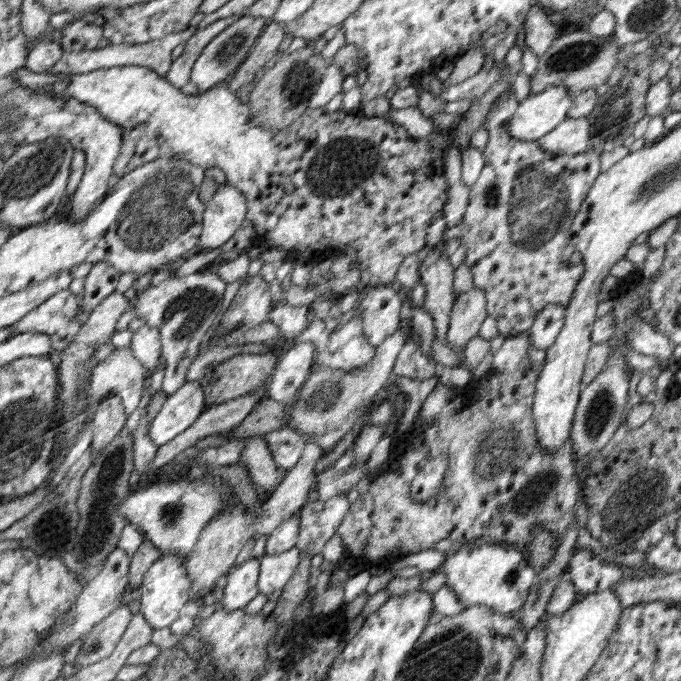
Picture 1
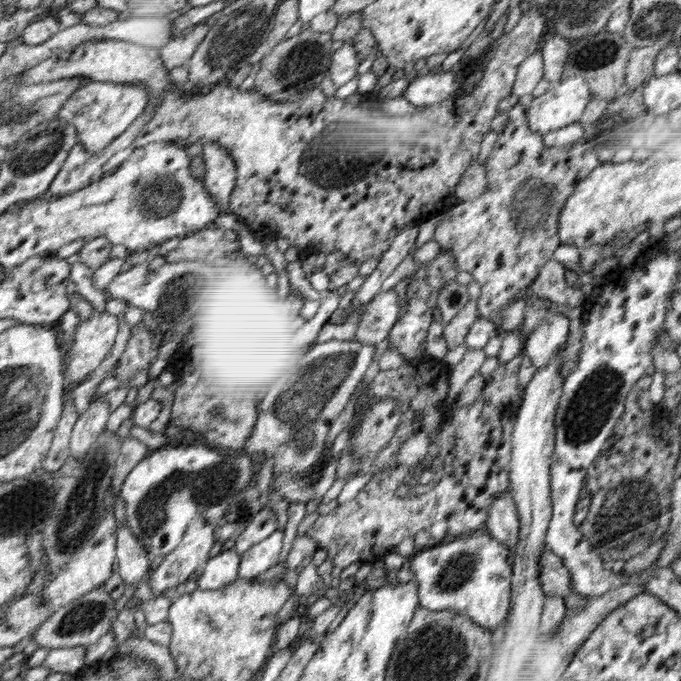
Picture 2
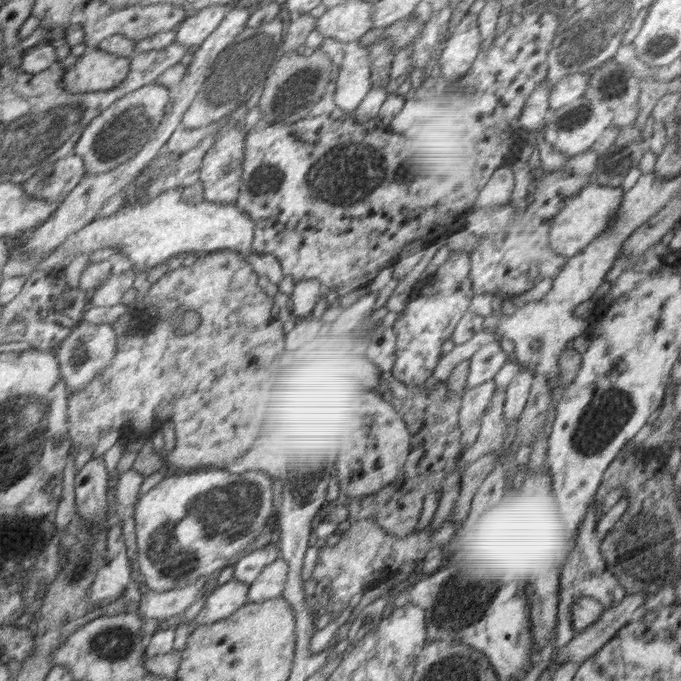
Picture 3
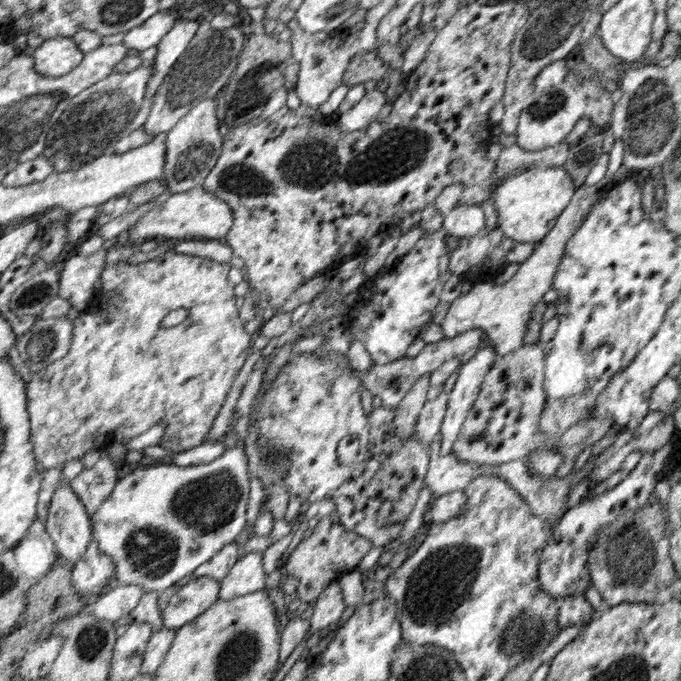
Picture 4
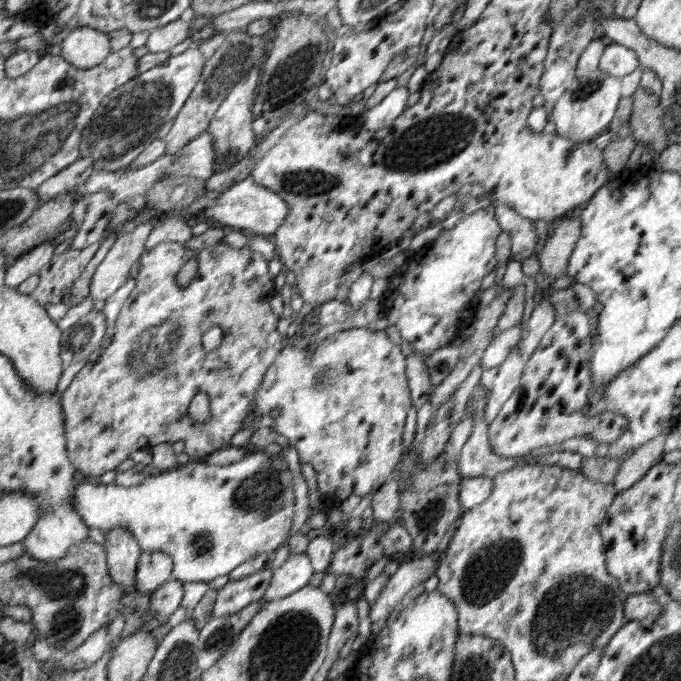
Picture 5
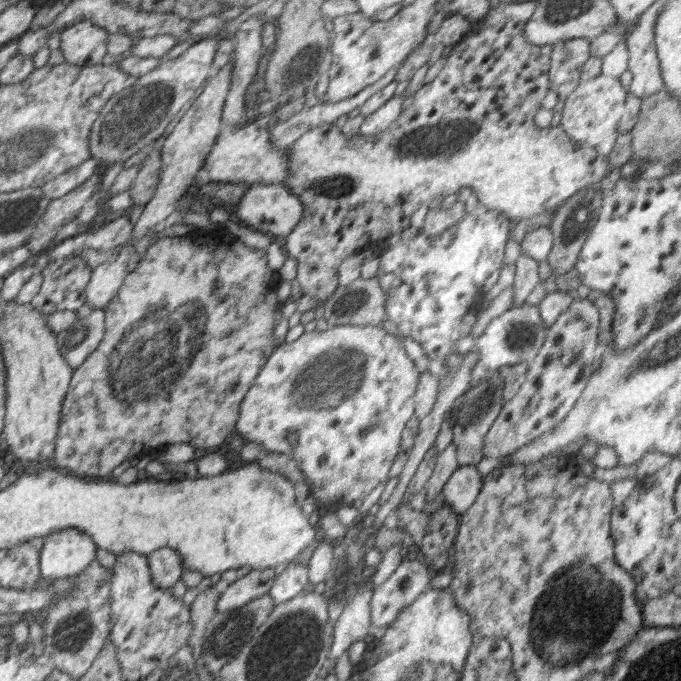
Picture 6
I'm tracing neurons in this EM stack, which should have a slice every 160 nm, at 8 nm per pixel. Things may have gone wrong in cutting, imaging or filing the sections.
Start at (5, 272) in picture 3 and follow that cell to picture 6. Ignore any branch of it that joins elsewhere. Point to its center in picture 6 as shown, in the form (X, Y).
(274, 210)

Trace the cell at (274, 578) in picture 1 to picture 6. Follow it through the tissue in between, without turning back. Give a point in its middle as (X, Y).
(290, 583)

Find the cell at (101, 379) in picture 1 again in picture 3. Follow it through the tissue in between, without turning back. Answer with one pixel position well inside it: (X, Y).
(83, 355)

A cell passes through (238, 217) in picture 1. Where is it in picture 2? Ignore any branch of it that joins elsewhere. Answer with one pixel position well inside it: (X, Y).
(220, 167)

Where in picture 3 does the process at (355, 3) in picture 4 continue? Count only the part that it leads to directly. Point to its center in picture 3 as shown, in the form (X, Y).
(350, 21)

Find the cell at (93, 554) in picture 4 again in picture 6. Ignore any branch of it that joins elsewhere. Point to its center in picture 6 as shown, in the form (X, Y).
(166, 565)

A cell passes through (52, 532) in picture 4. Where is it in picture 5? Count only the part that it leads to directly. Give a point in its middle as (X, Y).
(122, 551)

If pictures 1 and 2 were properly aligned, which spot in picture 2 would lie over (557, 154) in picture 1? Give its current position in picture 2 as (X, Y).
(556, 154)

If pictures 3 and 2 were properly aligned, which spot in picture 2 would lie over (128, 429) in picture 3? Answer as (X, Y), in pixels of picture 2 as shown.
(122, 402)

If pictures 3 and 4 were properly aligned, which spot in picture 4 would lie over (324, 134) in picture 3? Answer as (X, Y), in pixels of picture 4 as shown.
(287, 128)

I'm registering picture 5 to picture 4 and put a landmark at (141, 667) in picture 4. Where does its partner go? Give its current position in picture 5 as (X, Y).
(188, 663)

